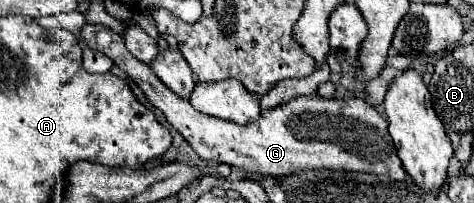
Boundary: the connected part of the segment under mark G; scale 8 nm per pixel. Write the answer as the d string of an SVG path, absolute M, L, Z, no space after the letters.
M85 24L81 28L83 42L109 56L119 70L123 70L147 96L147 100L159 108L167 122L189 142L195 154L207 162L223 162L245 172L257 172L265 176L283 176L299 170L347 170L347 172L373 172L387 174L393 180L405 180L407 174L397 158L397 150L387 132L387 120L363 98L321 98L299 96L291 102L267 110L253 124L231 124L197 112L189 100L175 96L153 70L139 62L123 42L123 36L107 26Z

